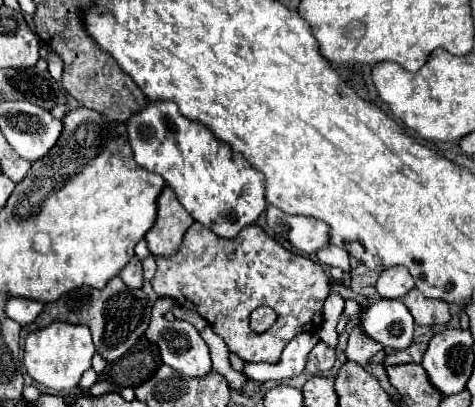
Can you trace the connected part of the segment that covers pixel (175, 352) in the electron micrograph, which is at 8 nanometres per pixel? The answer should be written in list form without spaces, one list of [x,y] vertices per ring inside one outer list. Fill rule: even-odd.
[[[160,298],[156,304],[154,304],[154,312],[152,312],[152,320],[150,320],[150,326],[146,330],[146,338],[158,346],[160,354],[162,354],[162,362],[172,366],[174,370],[178,370],[180,374],[184,376],[192,376],[192,378],[200,378],[204,374],[210,372],[212,368],[212,362],[210,362],[210,354],[208,354],[208,346],[206,342],[202,340],[200,332],[188,324],[188,322],[182,322],[182,320],[172,320],[168,322],[164,318],[164,312],[168,310],[168,306],[174,306],[172,300],[168,298]]]

